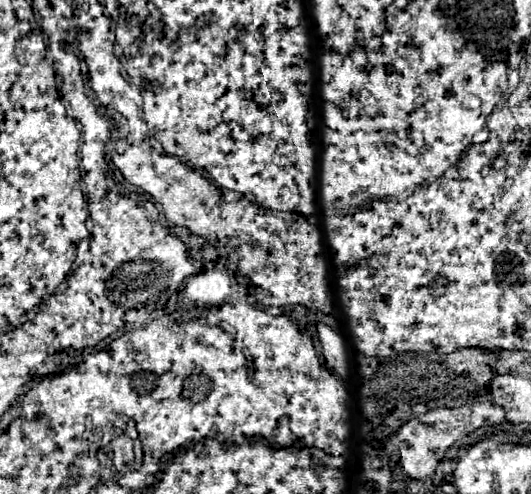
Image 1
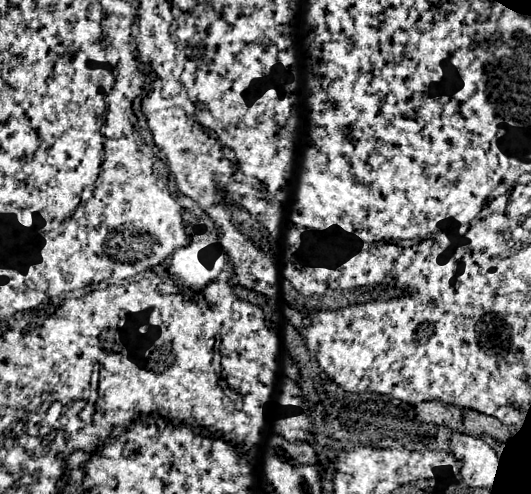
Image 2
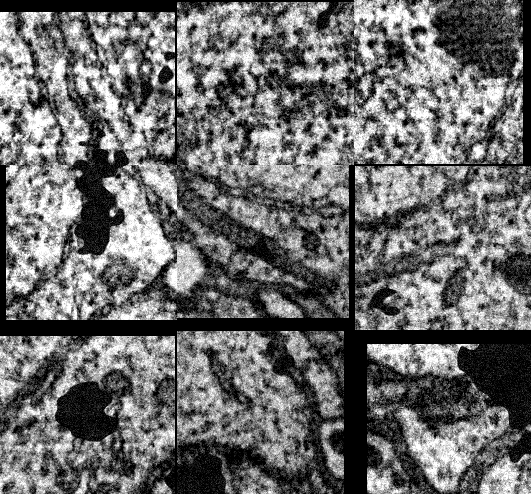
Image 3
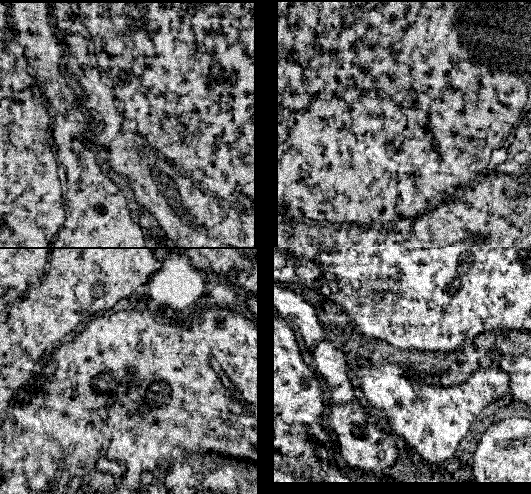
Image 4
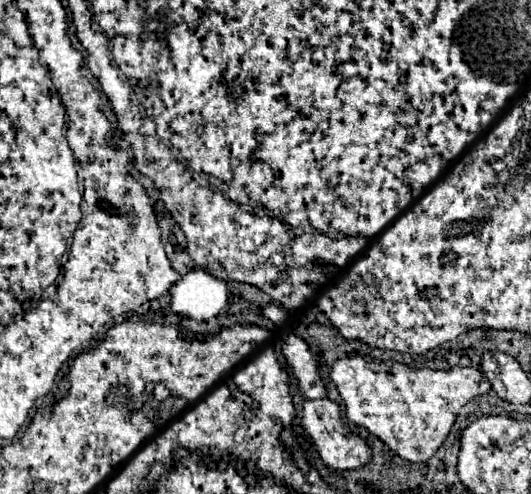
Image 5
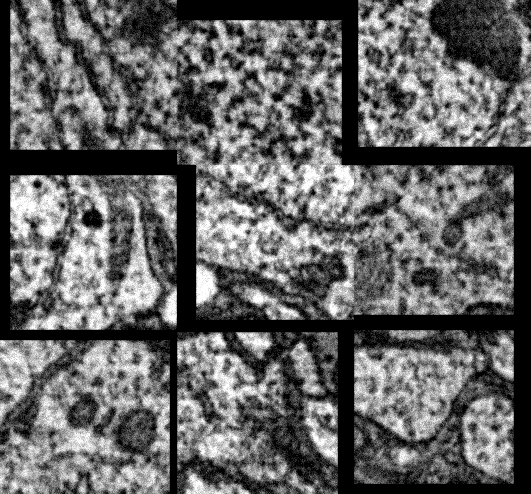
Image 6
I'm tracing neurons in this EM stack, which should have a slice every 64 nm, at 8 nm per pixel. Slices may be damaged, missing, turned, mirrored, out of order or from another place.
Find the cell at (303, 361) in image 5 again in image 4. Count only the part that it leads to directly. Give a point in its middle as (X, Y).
(331, 364)

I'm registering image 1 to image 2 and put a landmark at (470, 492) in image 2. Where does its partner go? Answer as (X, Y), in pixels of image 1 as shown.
(515, 426)

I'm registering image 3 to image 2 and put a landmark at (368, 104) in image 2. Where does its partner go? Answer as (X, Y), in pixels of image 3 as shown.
(350, 82)

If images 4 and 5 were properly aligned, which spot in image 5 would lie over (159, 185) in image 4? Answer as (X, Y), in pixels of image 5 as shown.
(180, 191)

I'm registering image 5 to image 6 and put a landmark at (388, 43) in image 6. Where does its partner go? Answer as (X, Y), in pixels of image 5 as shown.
(408, 62)

